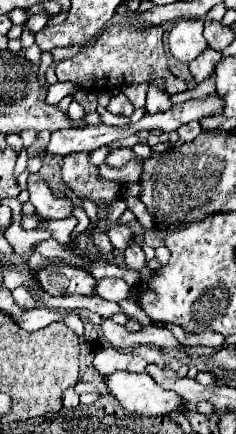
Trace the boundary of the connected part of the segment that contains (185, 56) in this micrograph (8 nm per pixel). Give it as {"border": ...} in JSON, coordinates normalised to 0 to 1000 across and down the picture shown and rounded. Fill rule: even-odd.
{"border":[[[763,46],[712,83],[712,106],[737,134],[771,143],[814,143],[839,134],[873,111],[873,88],[856,83],[856,55],[864,46]]]}

